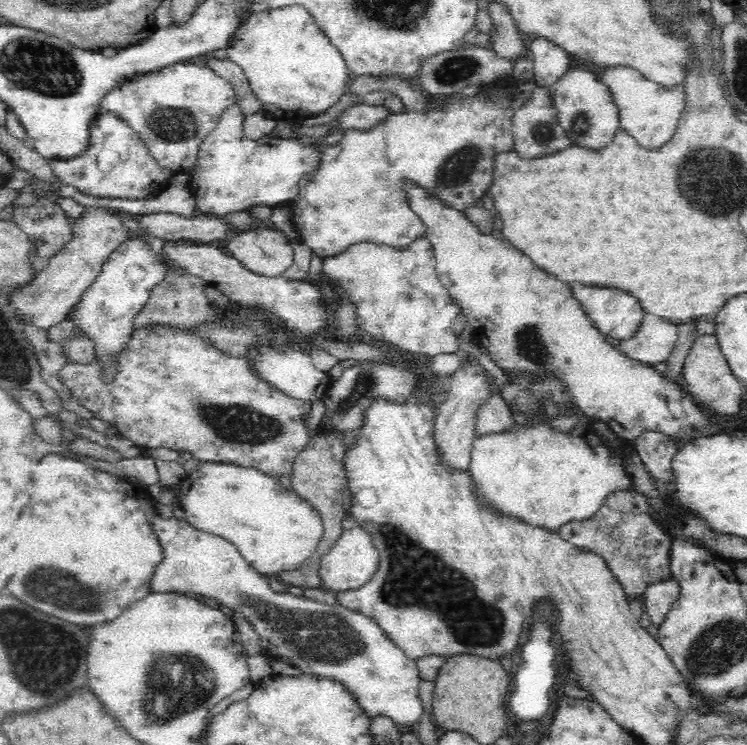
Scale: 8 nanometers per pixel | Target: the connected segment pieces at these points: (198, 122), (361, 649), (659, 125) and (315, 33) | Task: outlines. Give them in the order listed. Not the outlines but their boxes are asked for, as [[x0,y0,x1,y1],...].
[[100,61,235,173],[152,515,424,724],[593,66,685,148],[227,5,351,123]]

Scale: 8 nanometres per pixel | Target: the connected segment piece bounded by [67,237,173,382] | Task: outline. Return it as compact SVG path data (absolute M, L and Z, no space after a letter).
M130 237L112 252L80 302L72 306L67 318L80 323L84 334L93 342L95 358L103 364L103 382L114 380L118 372L118 354L124 352L130 334L135 331L136 316L148 303L152 289L172 271L162 255L152 250L146 241Z

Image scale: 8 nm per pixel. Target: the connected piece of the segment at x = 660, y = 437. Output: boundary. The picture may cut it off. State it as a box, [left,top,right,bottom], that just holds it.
[634,431,685,484]

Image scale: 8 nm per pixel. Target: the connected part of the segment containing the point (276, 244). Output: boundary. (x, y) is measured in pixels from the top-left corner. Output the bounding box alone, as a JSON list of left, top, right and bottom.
[227,226,294,276]

